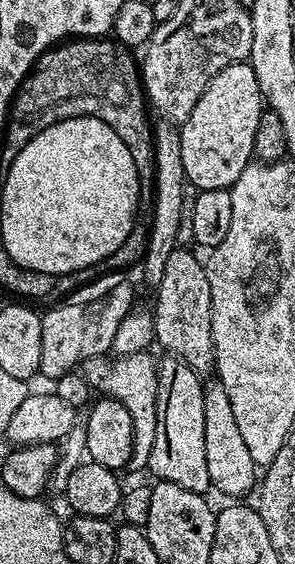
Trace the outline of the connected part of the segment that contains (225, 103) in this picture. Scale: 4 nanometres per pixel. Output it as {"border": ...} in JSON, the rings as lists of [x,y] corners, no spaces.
{"border":[[[240,61],[231,67],[223,67],[223,71],[219,71],[219,75],[215,75],[215,79],[211,79],[211,83],[207,83],[203,95],[199,95],[199,103],[195,103],[195,111],[191,111],[191,115],[179,125],[186,182],[195,186],[198,191],[232,189],[234,183],[239,179],[239,175],[243,175],[243,171],[254,160],[255,130],[259,127],[262,112],[261,88],[259,79],[255,79],[252,65]]]}

